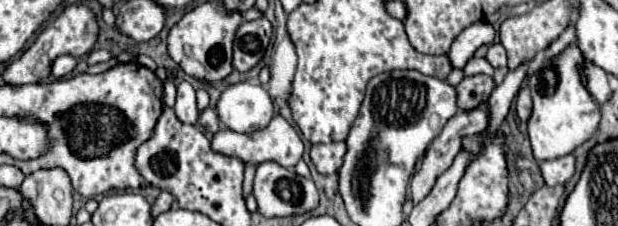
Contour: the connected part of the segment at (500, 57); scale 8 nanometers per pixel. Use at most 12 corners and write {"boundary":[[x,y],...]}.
{"boundary":[[491,44],[485,58],[493,68],[507,64],[505,48]]}

